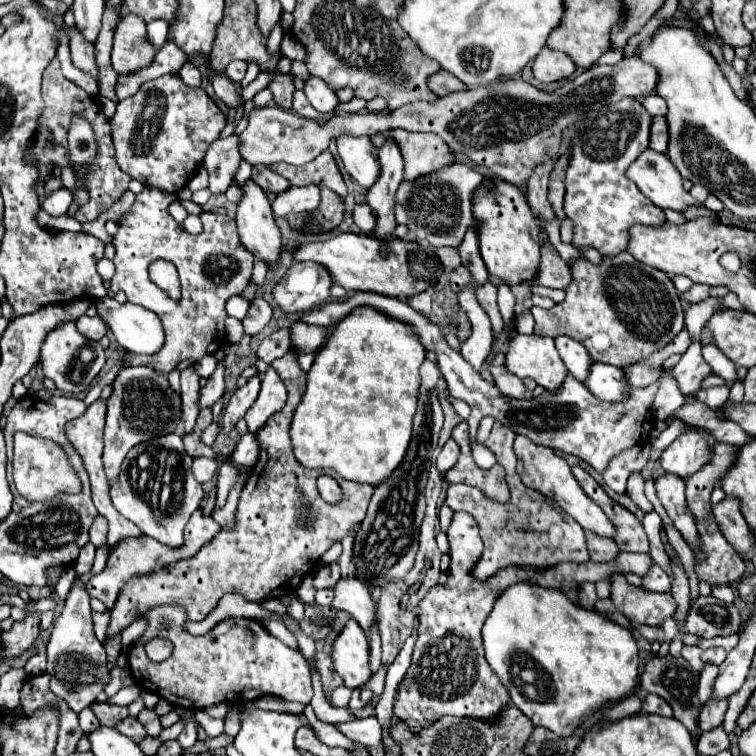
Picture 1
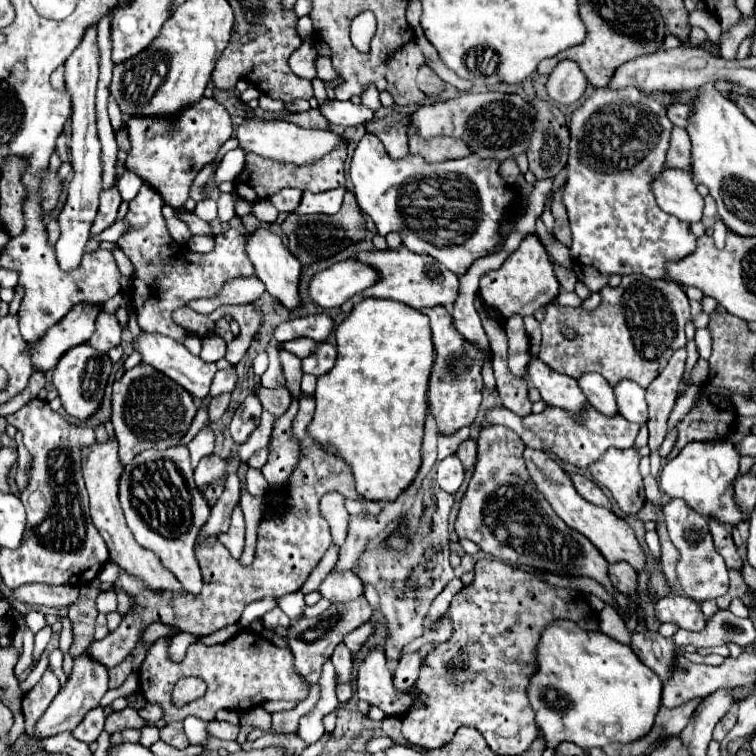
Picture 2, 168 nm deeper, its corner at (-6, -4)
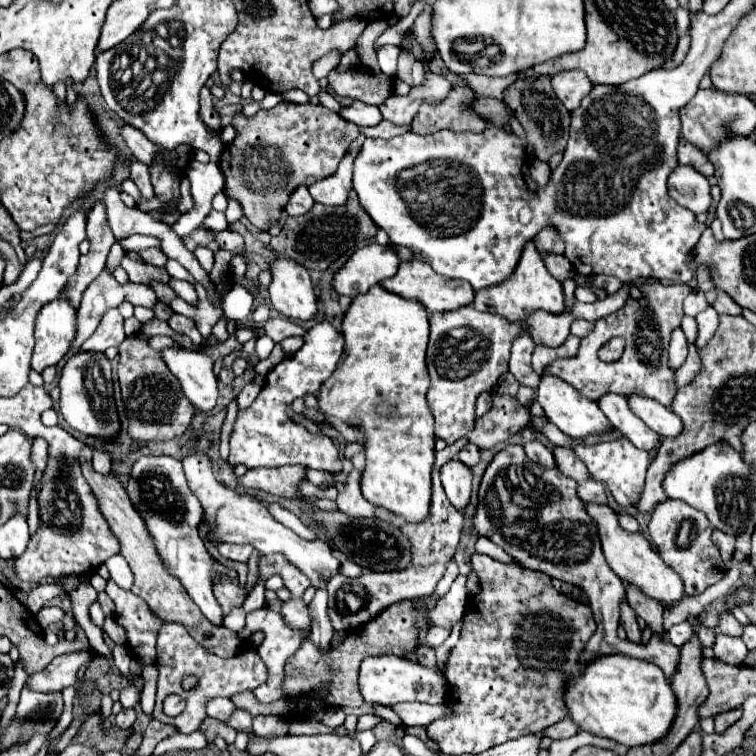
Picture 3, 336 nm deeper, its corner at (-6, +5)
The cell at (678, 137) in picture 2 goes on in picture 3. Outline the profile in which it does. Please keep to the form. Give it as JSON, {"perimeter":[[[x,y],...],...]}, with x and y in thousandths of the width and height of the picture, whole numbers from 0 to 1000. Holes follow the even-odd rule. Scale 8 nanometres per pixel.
{"perimeter":[[[907,187],[897,189],[897,213],[905,216],[905,218],[913,218],[918,224],[923,224],[931,234],[942,234],[944,231],[944,221],[939,218],[937,208],[926,197],[921,197],[918,192],[913,192]]]}

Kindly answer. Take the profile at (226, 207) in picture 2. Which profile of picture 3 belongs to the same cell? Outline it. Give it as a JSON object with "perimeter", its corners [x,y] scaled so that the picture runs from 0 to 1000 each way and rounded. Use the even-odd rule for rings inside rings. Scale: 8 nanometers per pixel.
{"perimeter":[[[278,279],[267,295],[267,300],[275,300],[278,306],[296,306],[302,303],[302,292],[296,287],[296,282],[291,279]]]}

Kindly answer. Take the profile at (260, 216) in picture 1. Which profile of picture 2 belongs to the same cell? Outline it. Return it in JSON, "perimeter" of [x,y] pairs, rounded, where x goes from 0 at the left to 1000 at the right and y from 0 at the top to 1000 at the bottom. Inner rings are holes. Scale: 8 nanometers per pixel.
{"perimeter":[[[341,299],[336,307],[325,310],[325,336],[339,354],[339,365],[352,376],[352,384],[378,407],[392,407],[397,402],[394,394],[394,370],[397,370],[397,347],[384,336],[376,325],[373,315],[354,304],[352,299]]]}

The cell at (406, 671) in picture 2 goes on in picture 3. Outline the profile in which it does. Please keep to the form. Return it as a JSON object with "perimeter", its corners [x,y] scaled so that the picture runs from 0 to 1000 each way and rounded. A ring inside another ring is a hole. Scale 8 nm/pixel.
{"perimeter":[[[571,829],[569,835],[566,835],[566,840],[563,840],[563,845],[566,845],[566,851],[571,853],[571,856],[579,856],[582,851],[587,851],[590,845],[593,845],[593,840],[595,840],[595,832],[590,832],[590,829]]]}

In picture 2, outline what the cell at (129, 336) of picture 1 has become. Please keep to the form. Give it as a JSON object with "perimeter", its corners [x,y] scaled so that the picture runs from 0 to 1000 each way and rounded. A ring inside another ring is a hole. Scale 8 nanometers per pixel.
{"perimeter":[[[185,439],[185,444],[177,447],[177,463],[185,466],[190,481],[204,484],[206,489],[220,495],[230,505],[238,505],[238,511],[243,511],[254,524],[259,524],[265,529],[275,524],[278,505],[280,505],[283,492],[286,492],[286,481],[275,481],[275,479],[265,476],[262,471],[251,468],[241,455],[230,452],[228,447],[212,442],[212,439]]]}

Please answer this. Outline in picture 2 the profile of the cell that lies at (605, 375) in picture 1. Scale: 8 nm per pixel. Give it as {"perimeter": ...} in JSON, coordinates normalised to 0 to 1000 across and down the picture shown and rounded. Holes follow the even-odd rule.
{"perimeter":[[[820,503],[812,511],[812,524],[815,524],[817,545],[828,556],[844,558],[844,561],[854,561],[857,537],[854,537],[854,529],[852,529],[852,513],[849,511],[844,511],[836,503]]]}

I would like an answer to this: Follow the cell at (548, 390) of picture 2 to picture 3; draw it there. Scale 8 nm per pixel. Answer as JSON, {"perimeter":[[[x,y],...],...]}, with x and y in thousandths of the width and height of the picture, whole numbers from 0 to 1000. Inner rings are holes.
{"perimeter":[[[720,496],[714,501],[712,509],[712,533],[717,536],[722,552],[741,567],[746,570],[751,578],[759,581],[772,581],[778,575],[799,575],[799,573],[810,573],[812,565],[810,560],[802,554],[802,549],[794,544],[794,538],[788,533],[783,533],[780,528],[775,528],[772,522],[767,522],[757,509],[746,507],[738,499],[730,496]]]}

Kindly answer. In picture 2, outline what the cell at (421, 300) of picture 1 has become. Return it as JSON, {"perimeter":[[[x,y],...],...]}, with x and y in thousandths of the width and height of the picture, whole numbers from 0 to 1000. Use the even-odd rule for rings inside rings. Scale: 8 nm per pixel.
{"perimeter":[[[571,405],[558,410],[569,421],[571,450],[577,460],[577,476],[569,497],[566,532],[571,537],[571,548],[577,553],[579,569],[585,574],[598,574],[611,563],[622,563],[632,550],[632,540],[638,532],[638,481],[646,468],[627,460],[622,452],[611,450],[598,429],[598,410],[593,405]]]}

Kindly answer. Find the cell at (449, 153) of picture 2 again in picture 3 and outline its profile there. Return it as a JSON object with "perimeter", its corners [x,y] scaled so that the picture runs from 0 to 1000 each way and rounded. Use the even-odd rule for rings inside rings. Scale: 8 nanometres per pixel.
{"perimeter":[[[598,112],[598,123],[582,139],[556,139],[553,152],[545,160],[545,176],[566,179],[582,171],[601,171],[601,173],[627,173],[635,176],[643,171],[643,160],[638,155],[630,155],[630,149],[614,149],[614,139],[624,134],[627,120],[614,112]]]}

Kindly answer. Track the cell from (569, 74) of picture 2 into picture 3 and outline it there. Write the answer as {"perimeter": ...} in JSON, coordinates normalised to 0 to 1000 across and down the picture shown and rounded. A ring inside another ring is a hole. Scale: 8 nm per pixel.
{"perimeter":[[[743,94],[730,102],[730,118],[738,131],[746,136],[751,147],[767,142],[767,134],[780,123],[783,110],[778,107],[775,97],[767,94]]]}

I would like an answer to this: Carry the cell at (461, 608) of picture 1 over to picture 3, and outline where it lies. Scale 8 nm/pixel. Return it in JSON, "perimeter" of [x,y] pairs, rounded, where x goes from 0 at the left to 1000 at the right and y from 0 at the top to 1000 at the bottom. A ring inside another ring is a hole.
{"perimeter":[[[635,731],[624,734],[624,753],[635,763],[635,782],[632,787],[619,790],[611,837],[603,856],[595,861],[587,885],[595,909],[593,933],[601,938],[601,946],[595,951],[574,954],[563,964],[566,978],[593,999],[630,999],[749,951],[751,938],[746,933],[746,911],[751,898],[762,890],[767,864],[788,832],[780,803],[738,784],[730,776],[728,763],[714,755],[696,753],[685,745],[661,745]]]}

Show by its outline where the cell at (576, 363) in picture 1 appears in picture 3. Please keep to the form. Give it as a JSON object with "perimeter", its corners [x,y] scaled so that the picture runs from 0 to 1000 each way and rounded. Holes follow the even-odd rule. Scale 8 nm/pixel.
{"perimeter":[[[799,522],[791,530],[791,538],[802,546],[802,552],[807,554],[807,560],[825,575],[825,581],[831,581],[839,591],[852,594],[852,597],[865,597],[868,591],[873,591],[873,578],[868,573],[862,573],[860,565],[854,565],[849,560],[849,554],[844,554],[833,538],[831,530],[825,525],[817,522]]]}

